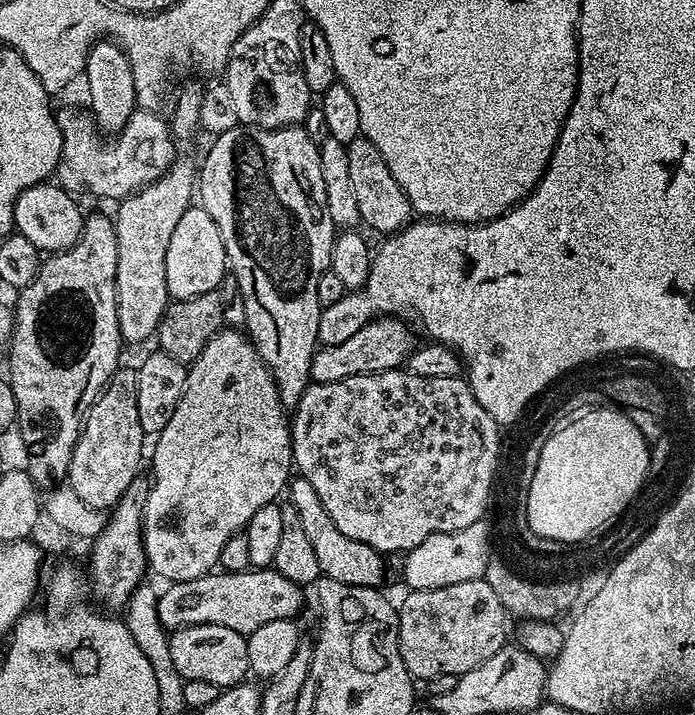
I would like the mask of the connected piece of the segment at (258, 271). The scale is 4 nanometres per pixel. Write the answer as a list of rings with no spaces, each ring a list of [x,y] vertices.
[[[237,126],[226,130],[220,135],[217,135],[211,142],[213,142],[213,144],[209,146],[208,153],[204,156],[204,165],[202,165],[201,168],[198,168],[198,200],[202,207],[206,210],[206,214],[210,214],[210,218],[214,218],[214,226],[218,226],[218,234],[222,234],[222,242],[226,246],[226,254],[228,255],[228,266],[231,275],[236,277],[236,281],[238,282],[238,290],[242,294],[242,302],[244,303],[244,309],[246,310],[247,335],[250,337],[252,343],[256,345],[257,354],[262,357],[265,366],[271,371],[272,383],[276,385],[276,393],[280,395],[281,404],[284,405],[285,409],[292,410],[295,409],[296,403],[302,398],[302,394],[308,389],[308,385],[312,380],[310,366],[312,365],[312,356],[318,350],[318,341],[320,338],[320,313],[322,311],[320,303],[318,302],[318,278],[322,278],[322,274],[330,269],[331,248],[338,235],[338,229],[330,218],[330,210],[326,210],[326,182],[322,182],[322,162],[320,161],[320,150],[318,145],[311,140],[311,135],[307,133],[307,130],[303,126],[289,126],[286,128]]]

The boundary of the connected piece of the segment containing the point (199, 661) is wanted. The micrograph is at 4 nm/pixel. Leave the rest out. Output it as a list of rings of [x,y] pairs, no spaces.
[[[185,624],[169,635],[168,645],[170,658],[174,658],[174,666],[185,680],[214,682],[214,686],[223,690],[241,683],[249,675],[248,637],[230,630],[230,626]]]

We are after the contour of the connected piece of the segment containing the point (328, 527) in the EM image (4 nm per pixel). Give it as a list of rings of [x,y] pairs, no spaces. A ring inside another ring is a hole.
[[[303,478],[293,479],[286,496],[294,506],[298,520],[302,522],[302,528],[306,530],[306,536],[310,538],[310,544],[314,546],[314,556],[318,558],[320,571],[327,579],[367,588],[375,588],[381,583],[380,571],[384,568],[383,562],[380,561],[383,560],[382,554],[376,548],[368,546],[366,542],[346,538],[346,534],[342,534],[342,530],[338,530],[338,526],[330,518],[326,506],[320,501],[310,482],[306,482]]]

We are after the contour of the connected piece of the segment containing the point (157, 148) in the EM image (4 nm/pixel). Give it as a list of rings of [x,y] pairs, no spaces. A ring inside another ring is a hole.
[[[137,110],[133,116],[126,122],[126,126],[115,137],[113,144],[108,146],[100,144],[102,139],[95,123],[87,115],[71,116],[70,113],[59,113],[60,133],[64,141],[62,142],[62,154],[60,161],[54,173],[55,183],[66,191],[73,194],[79,193],[79,188],[88,187],[96,196],[101,196],[104,200],[113,200],[119,202],[125,196],[131,196],[134,190],[139,190],[146,184],[153,184],[159,176],[164,175],[173,164],[177,163],[176,144],[174,133],[170,127],[169,121],[164,120],[152,110]]]

